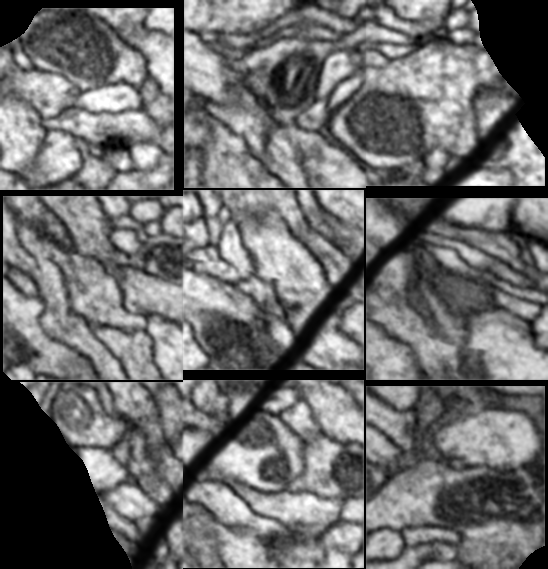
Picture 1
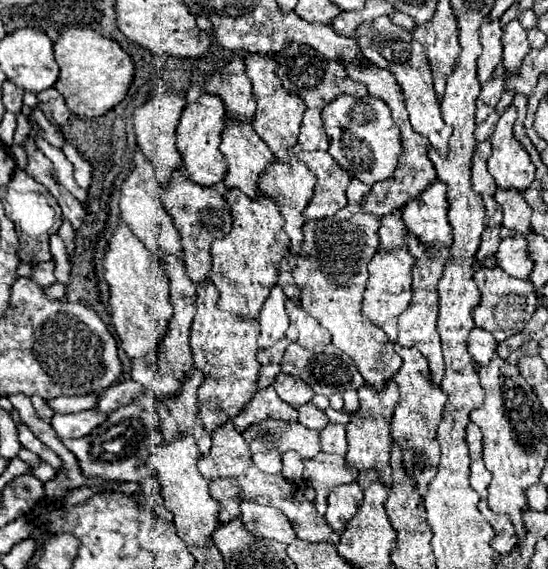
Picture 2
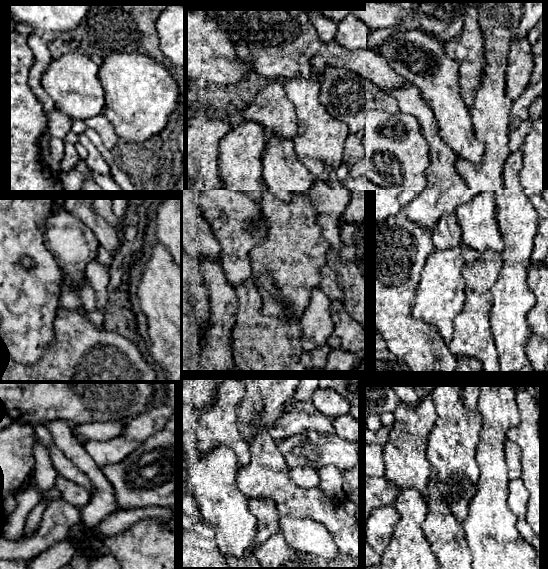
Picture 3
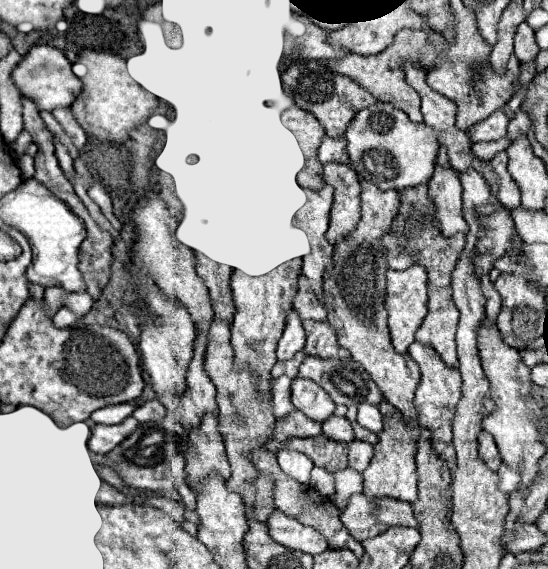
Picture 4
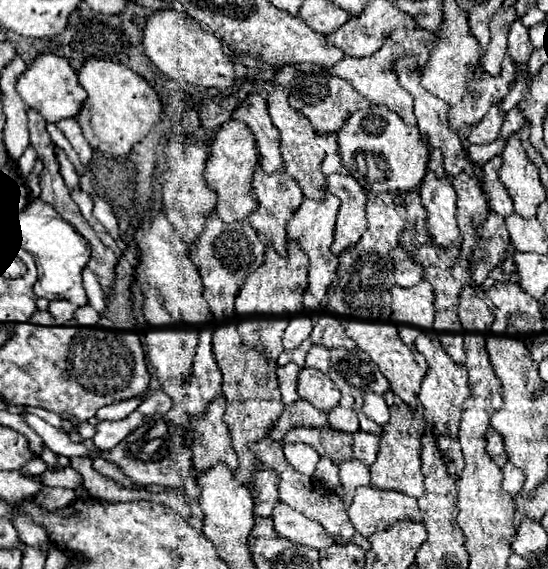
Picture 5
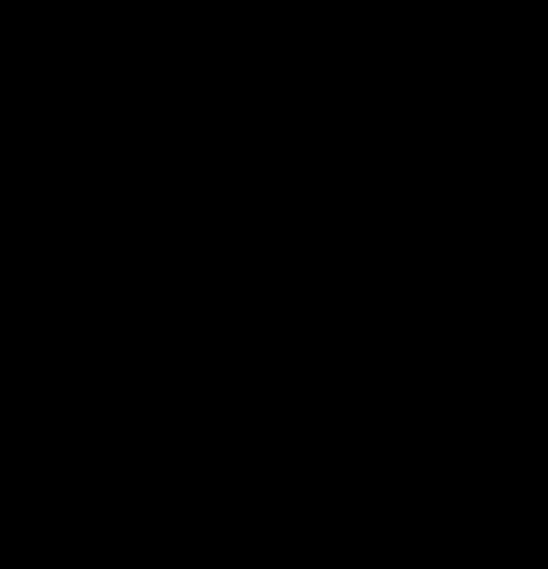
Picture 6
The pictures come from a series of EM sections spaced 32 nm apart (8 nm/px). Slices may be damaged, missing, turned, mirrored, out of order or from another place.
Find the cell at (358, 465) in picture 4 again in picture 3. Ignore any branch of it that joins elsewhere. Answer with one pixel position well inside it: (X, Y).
(370, 458)

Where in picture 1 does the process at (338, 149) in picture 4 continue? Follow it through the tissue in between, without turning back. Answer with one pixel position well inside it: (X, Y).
(298, 419)

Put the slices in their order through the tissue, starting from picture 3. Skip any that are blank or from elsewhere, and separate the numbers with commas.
3, 2, 1, 5, 4

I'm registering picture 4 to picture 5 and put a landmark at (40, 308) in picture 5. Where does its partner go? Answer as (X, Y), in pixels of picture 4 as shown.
(34, 294)

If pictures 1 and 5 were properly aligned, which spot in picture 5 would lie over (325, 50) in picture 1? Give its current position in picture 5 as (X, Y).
(107, 453)

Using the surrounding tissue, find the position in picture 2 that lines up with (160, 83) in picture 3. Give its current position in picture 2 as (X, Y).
(112, 57)

